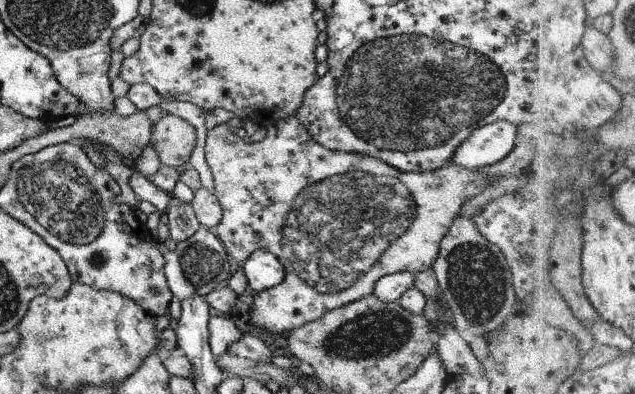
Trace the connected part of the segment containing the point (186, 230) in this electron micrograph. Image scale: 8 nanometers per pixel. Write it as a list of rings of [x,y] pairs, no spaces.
[[[171,195],[162,219],[169,237],[178,242],[187,240],[199,226],[191,203],[184,203]]]

